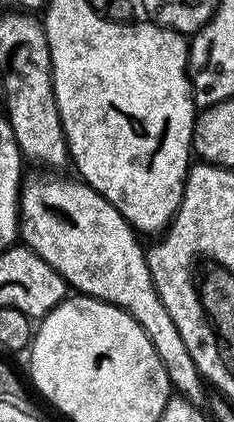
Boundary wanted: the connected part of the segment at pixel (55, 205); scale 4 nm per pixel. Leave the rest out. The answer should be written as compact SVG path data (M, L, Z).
M57 172L33 173L37 174L30 178L28 175L21 183L20 241L47 260L63 276L66 287L74 286L78 295L110 302L130 314L155 344L155 352L159 352L159 360L167 368L170 387L188 402L204 403L207 383L155 288L147 250L141 247L138 231L106 198L76 177L60 178Z

